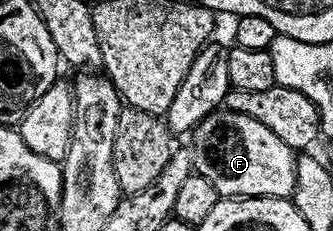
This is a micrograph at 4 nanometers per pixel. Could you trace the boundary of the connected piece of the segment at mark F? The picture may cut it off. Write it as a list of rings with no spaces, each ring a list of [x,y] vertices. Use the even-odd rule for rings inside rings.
[[[219,110],[208,114],[192,133],[193,171],[216,186],[219,197],[290,198],[297,186],[295,153],[263,123],[246,113]]]

